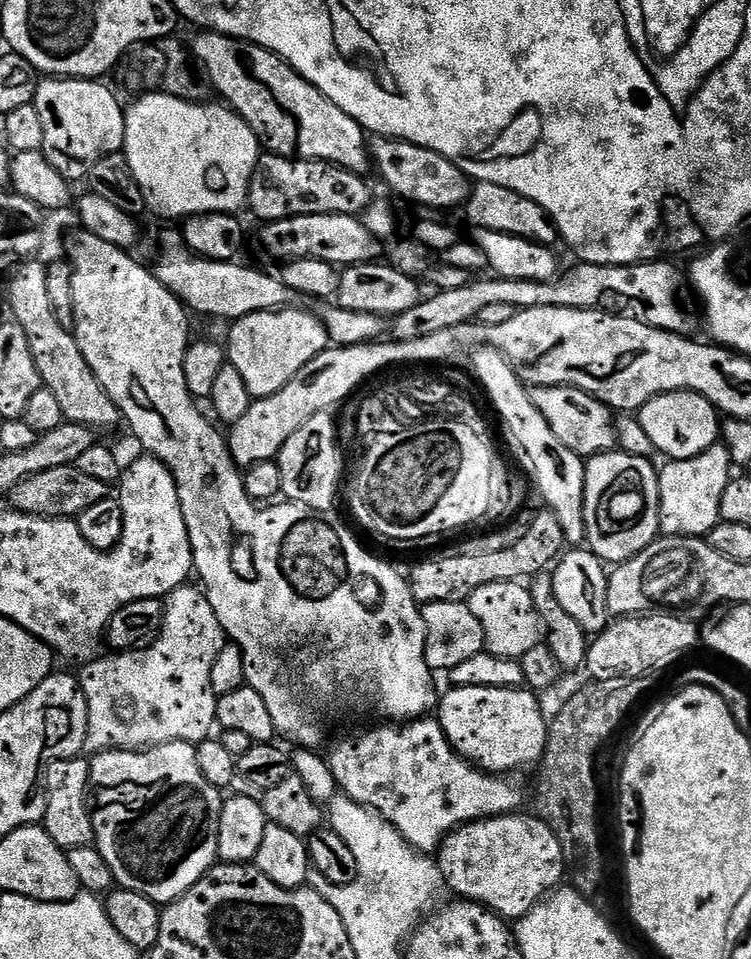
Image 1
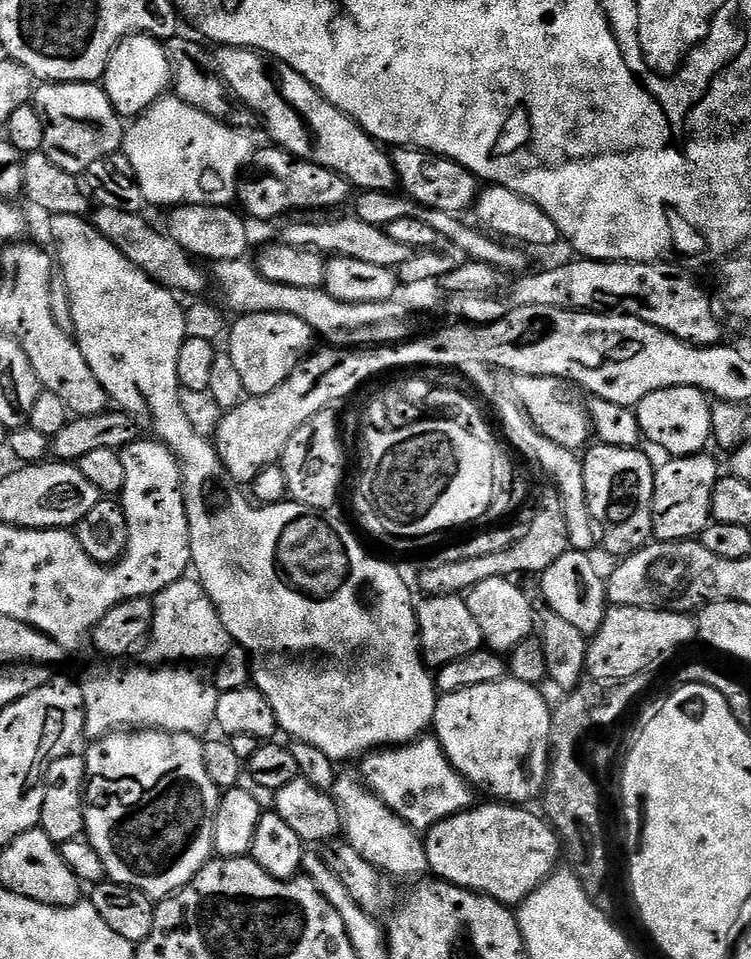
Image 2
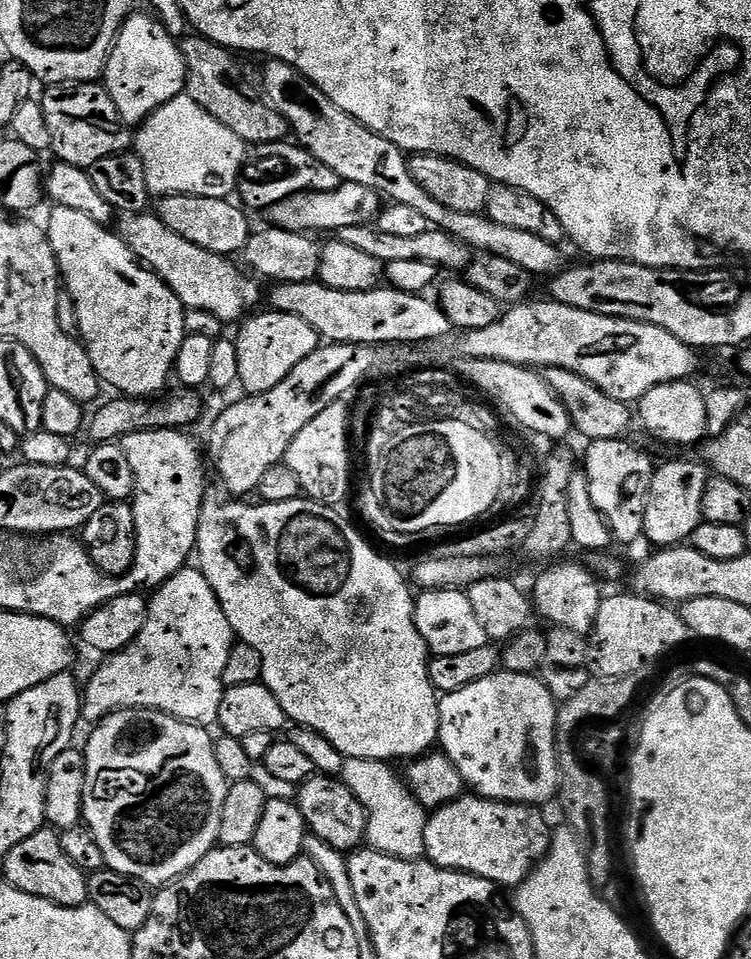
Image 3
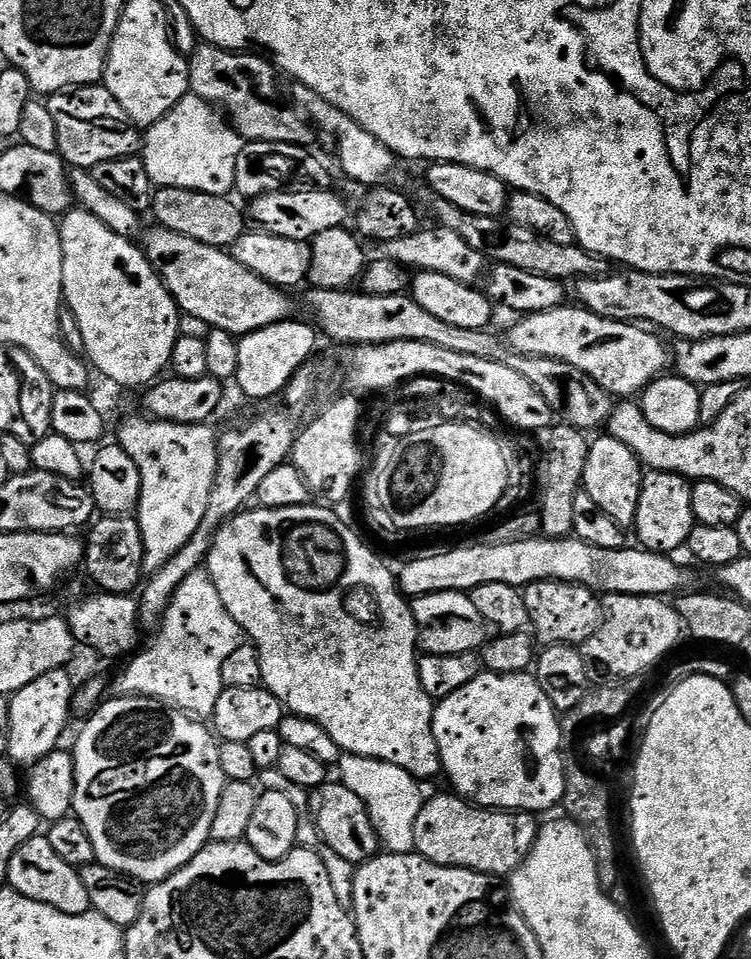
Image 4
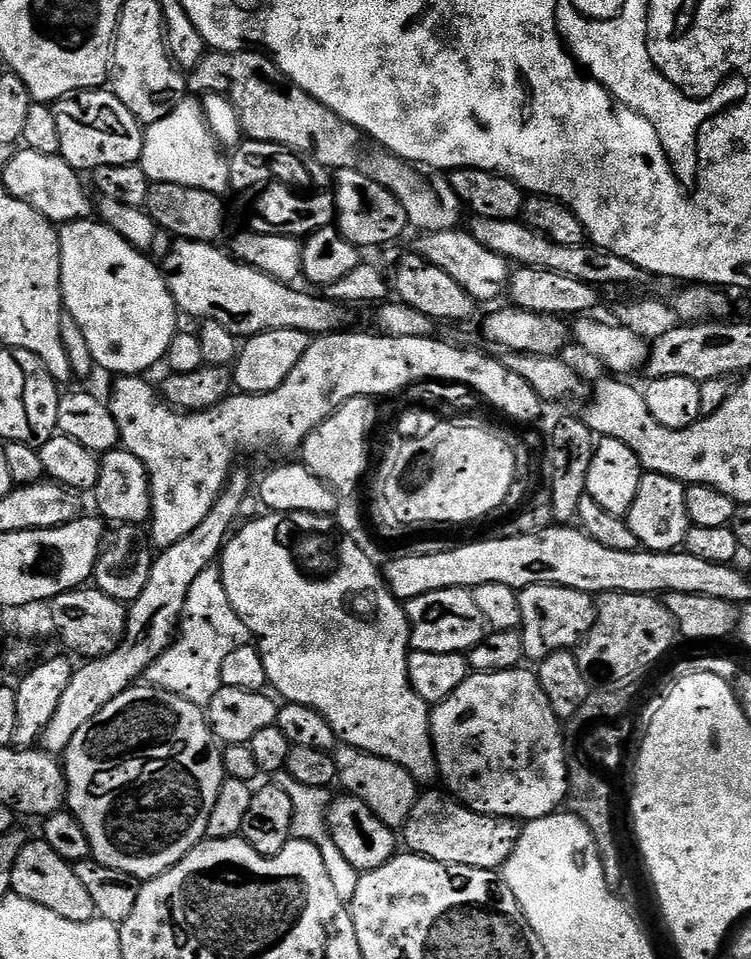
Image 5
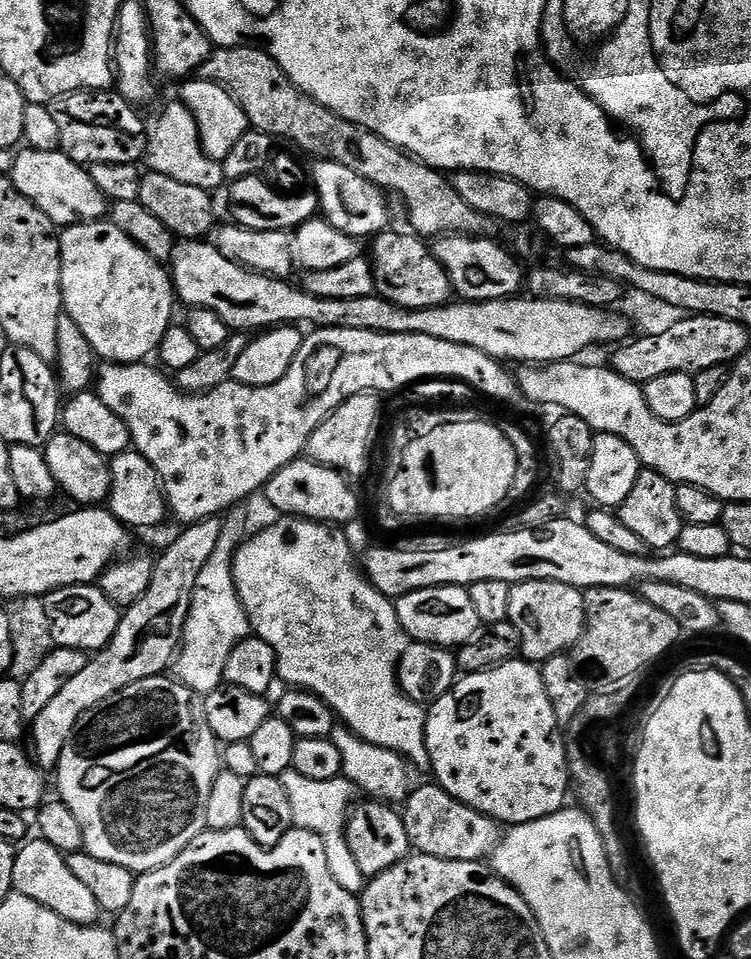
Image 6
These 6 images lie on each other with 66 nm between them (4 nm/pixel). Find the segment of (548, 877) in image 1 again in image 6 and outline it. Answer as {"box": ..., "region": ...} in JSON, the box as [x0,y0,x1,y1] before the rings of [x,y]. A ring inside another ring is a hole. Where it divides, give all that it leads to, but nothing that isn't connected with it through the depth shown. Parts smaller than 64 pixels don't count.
{"box":[402,782,502,862],"region":[[[435,782],[413,787],[402,804],[402,815],[412,847],[421,856],[458,862],[483,861],[491,857],[502,835],[501,825],[491,816],[455,800]]]}

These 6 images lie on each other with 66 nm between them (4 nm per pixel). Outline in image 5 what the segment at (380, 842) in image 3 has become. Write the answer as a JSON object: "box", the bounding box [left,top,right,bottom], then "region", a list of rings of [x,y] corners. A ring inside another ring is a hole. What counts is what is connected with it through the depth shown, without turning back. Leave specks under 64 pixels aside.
{"box":[334,745,420,830],"region":[[[339,745],[334,752],[336,773],[339,783],[349,795],[356,796],[367,803],[380,820],[386,822],[393,830],[403,827],[410,810],[420,795],[419,785],[412,775],[402,766],[390,759],[378,758],[368,752],[360,751],[348,745]]]}

